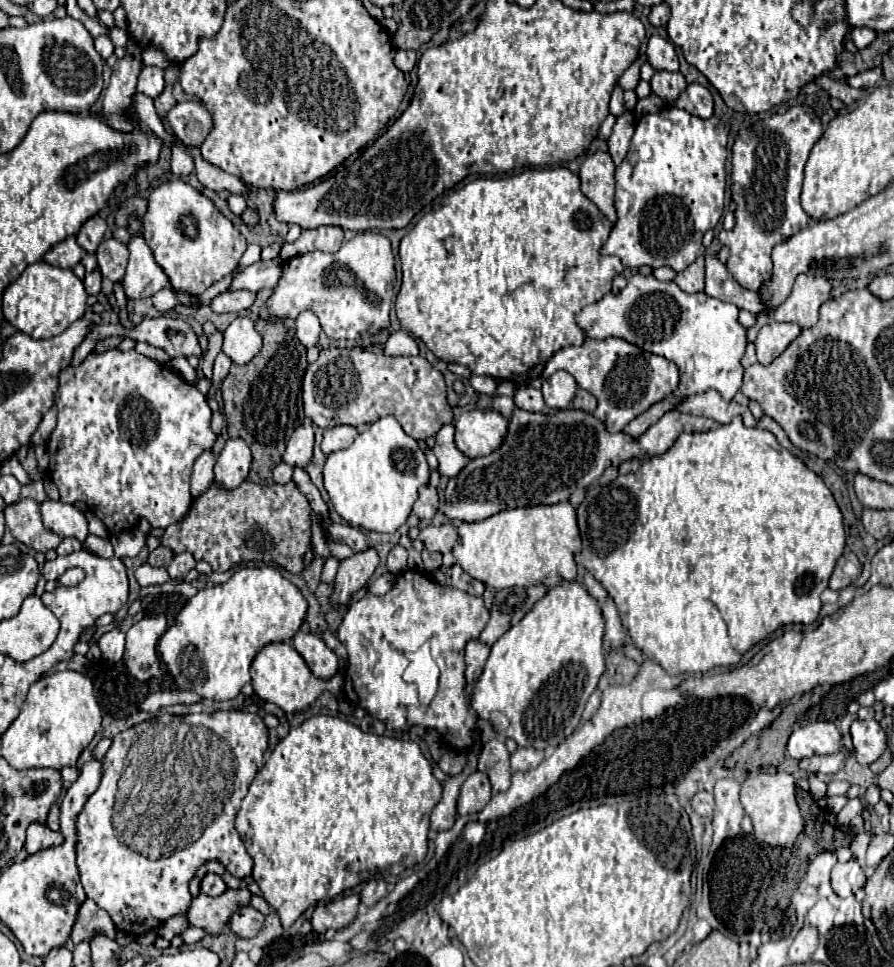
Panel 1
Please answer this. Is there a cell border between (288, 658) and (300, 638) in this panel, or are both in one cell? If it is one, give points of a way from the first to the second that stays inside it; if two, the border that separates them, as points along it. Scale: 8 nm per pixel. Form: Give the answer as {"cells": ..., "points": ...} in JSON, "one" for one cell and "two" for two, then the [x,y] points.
{"cells":"two","points":[[291,641],[299,655],[307,662],[309,669],[315,677],[329,680],[336,672],[340,671]]}

